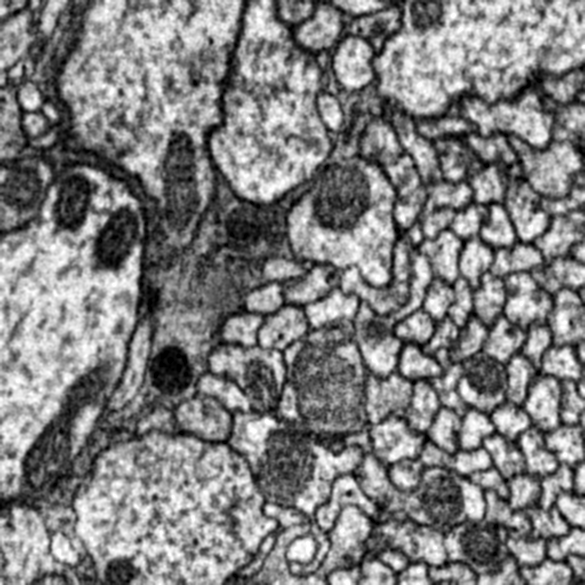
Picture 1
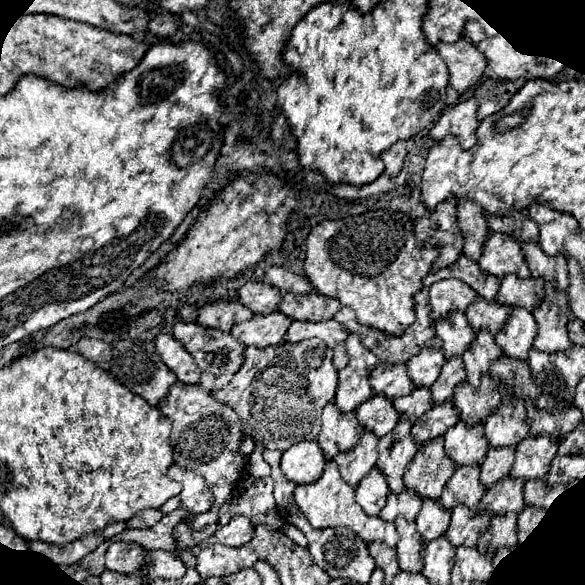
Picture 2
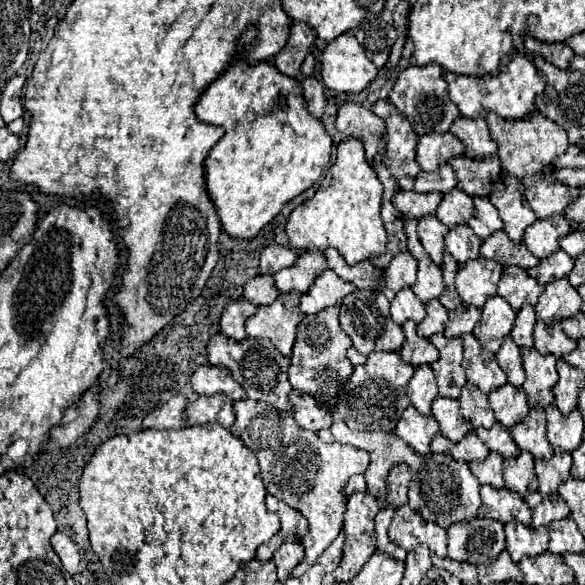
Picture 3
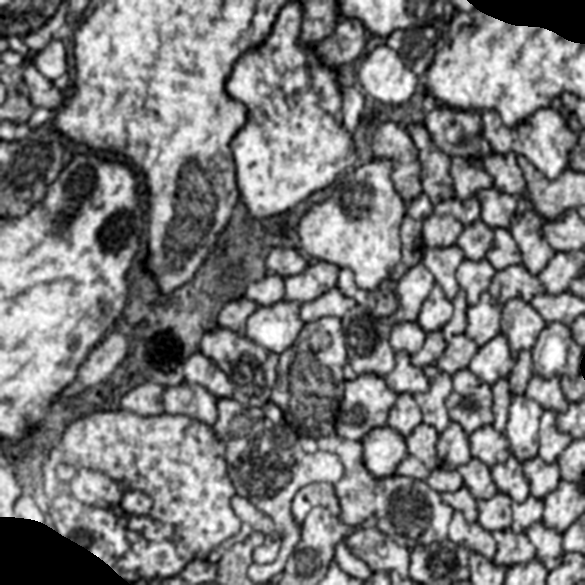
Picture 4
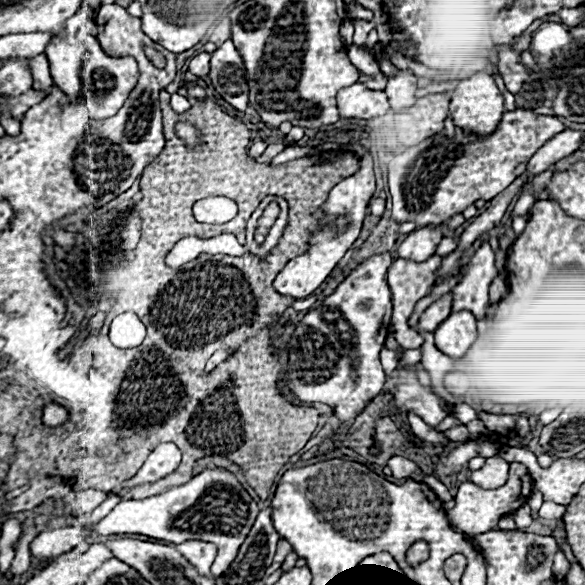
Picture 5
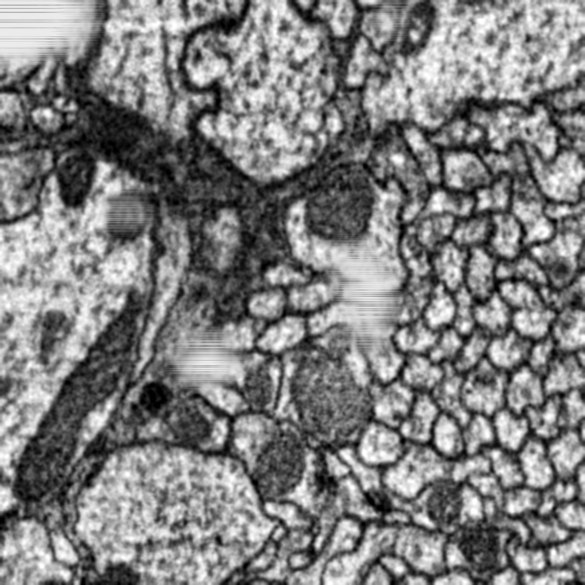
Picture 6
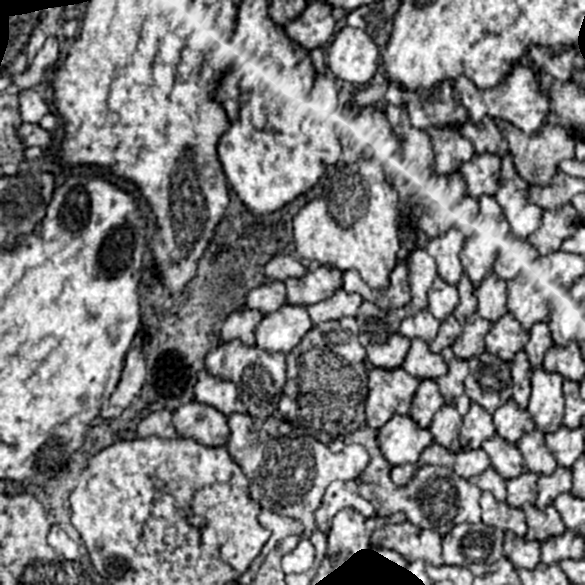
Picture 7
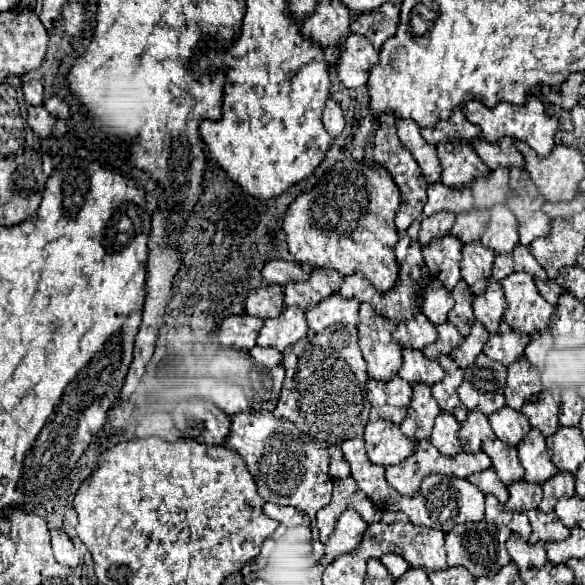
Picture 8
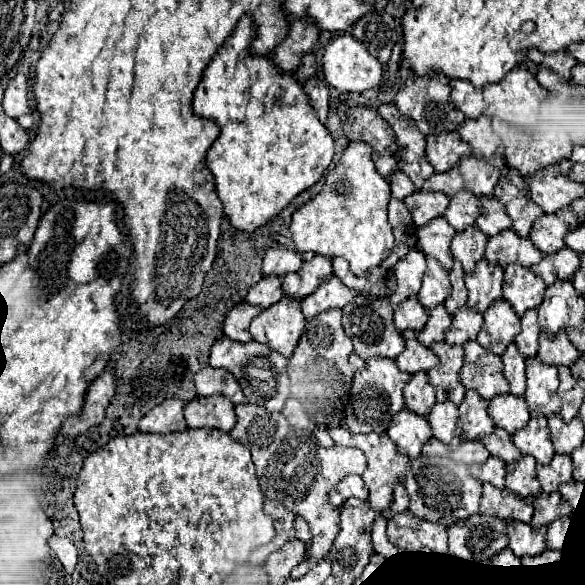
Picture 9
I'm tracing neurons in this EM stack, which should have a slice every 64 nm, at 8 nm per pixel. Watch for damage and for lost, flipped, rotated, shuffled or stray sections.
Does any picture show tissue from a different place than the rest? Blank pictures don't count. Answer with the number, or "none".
5

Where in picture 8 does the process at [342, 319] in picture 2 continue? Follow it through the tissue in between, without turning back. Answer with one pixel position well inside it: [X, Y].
[356, 286]

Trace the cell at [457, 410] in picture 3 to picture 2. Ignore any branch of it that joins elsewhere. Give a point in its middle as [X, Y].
[372, 491]

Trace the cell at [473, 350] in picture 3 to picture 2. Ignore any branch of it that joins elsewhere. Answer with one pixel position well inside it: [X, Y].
[430, 470]

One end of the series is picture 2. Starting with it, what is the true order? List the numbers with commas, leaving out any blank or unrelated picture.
2, 6, 8, 1, 7, 4, 9, 3

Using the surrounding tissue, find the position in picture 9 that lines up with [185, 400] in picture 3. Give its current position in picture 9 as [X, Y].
[186, 401]

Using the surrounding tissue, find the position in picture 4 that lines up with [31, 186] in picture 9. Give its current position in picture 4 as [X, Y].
[49, 149]

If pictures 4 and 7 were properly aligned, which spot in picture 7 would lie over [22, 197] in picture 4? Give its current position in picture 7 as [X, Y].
[16, 239]

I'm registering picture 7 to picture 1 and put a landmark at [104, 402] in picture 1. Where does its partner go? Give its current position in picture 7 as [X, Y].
[107, 406]

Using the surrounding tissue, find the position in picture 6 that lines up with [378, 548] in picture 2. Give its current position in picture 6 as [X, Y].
[477, 485]

